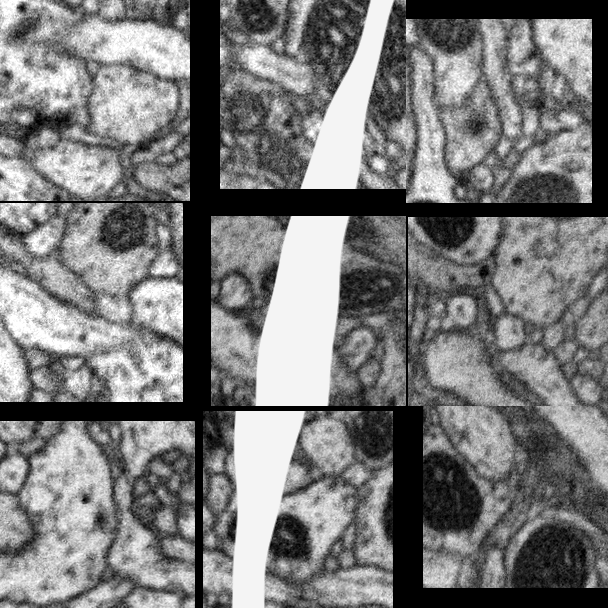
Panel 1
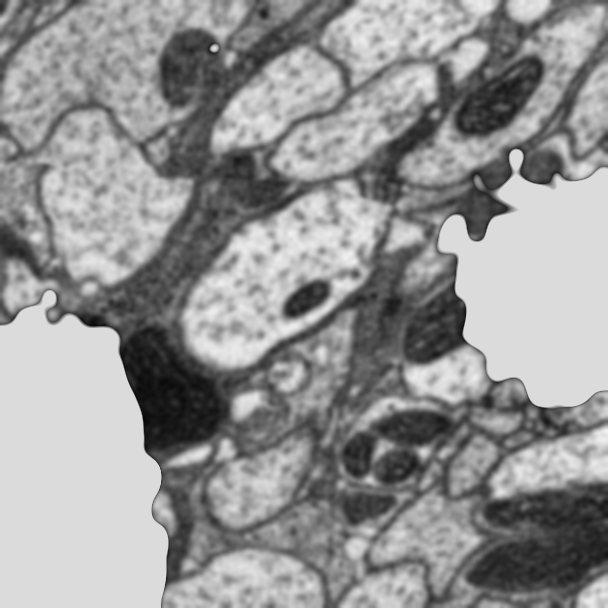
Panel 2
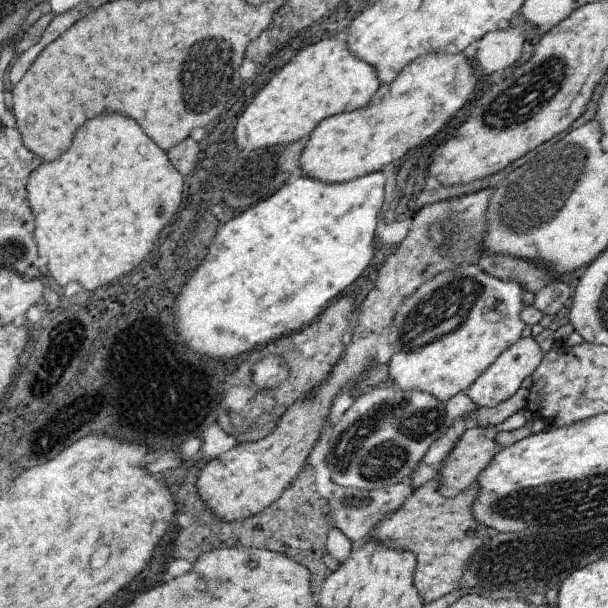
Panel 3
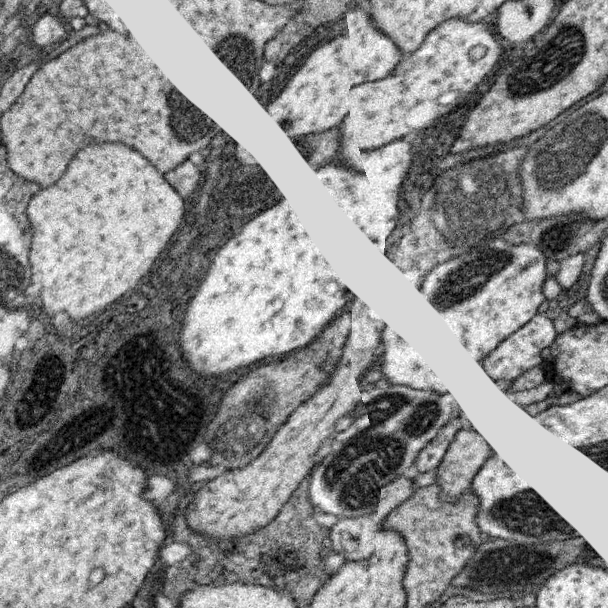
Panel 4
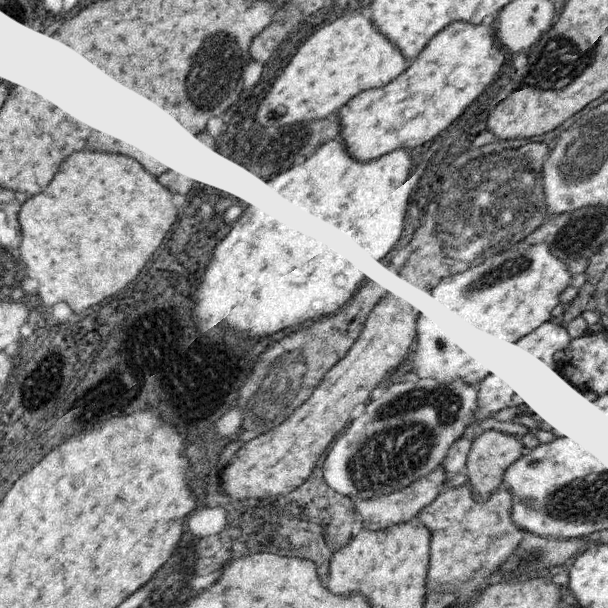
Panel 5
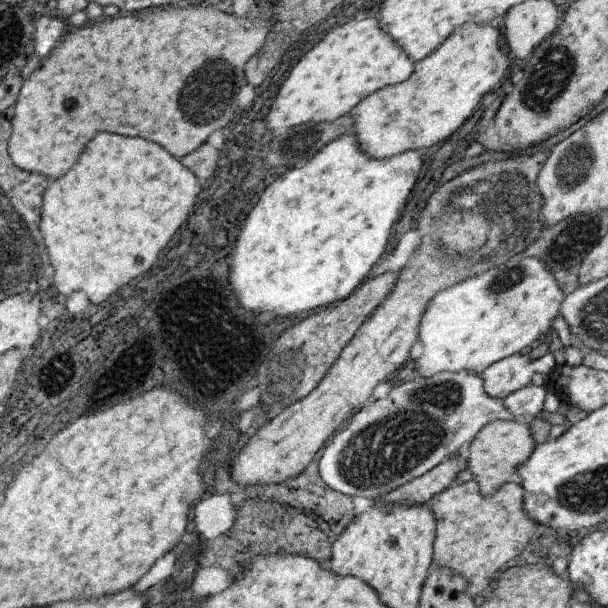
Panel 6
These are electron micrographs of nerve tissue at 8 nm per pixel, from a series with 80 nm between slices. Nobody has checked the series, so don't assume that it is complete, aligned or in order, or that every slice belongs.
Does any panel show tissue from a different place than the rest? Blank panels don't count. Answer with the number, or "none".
1

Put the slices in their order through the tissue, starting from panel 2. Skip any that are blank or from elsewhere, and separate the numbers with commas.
2, 3, 4, 5, 6

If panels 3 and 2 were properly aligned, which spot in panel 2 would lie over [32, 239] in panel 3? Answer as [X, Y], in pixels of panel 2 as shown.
[50, 241]

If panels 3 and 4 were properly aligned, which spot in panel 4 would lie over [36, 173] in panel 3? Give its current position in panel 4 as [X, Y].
[29, 193]

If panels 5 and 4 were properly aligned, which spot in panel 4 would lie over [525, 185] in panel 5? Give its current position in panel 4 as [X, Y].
[520, 178]

